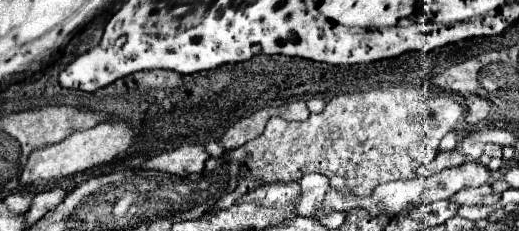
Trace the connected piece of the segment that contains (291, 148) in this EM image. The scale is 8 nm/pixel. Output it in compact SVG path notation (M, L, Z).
M391 86L333 96L321 114L311 114L305 122L271 118L259 138L227 154L229 160L241 162L241 178L237 190L217 202L213 210L231 206L261 184L299 180L309 172L321 172L339 192L369 196L383 182L413 178L417 166L429 164L437 156L441 138L455 128L463 114L461 104L449 94L429 92L423 86Z

